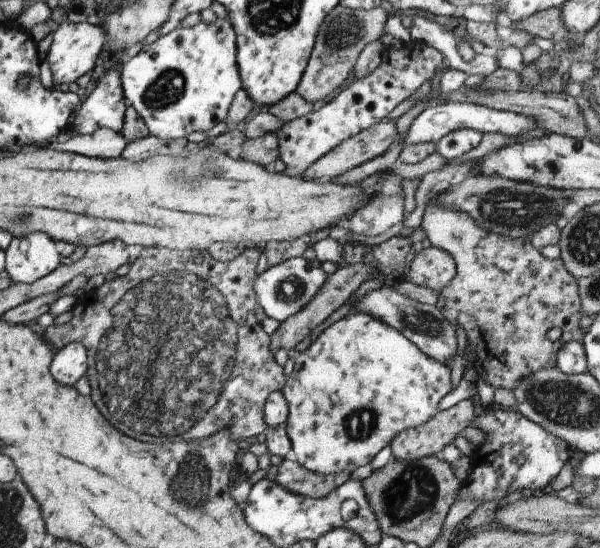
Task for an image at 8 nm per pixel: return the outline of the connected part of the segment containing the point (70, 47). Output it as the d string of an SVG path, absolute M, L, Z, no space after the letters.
M68 20L59 25L58 30L53 34L53 42L47 52L48 64L53 74L54 82L74 82L88 70L94 69L94 64L106 44L107 31L104 29L104 24L95 25L88 23L70 23Z

